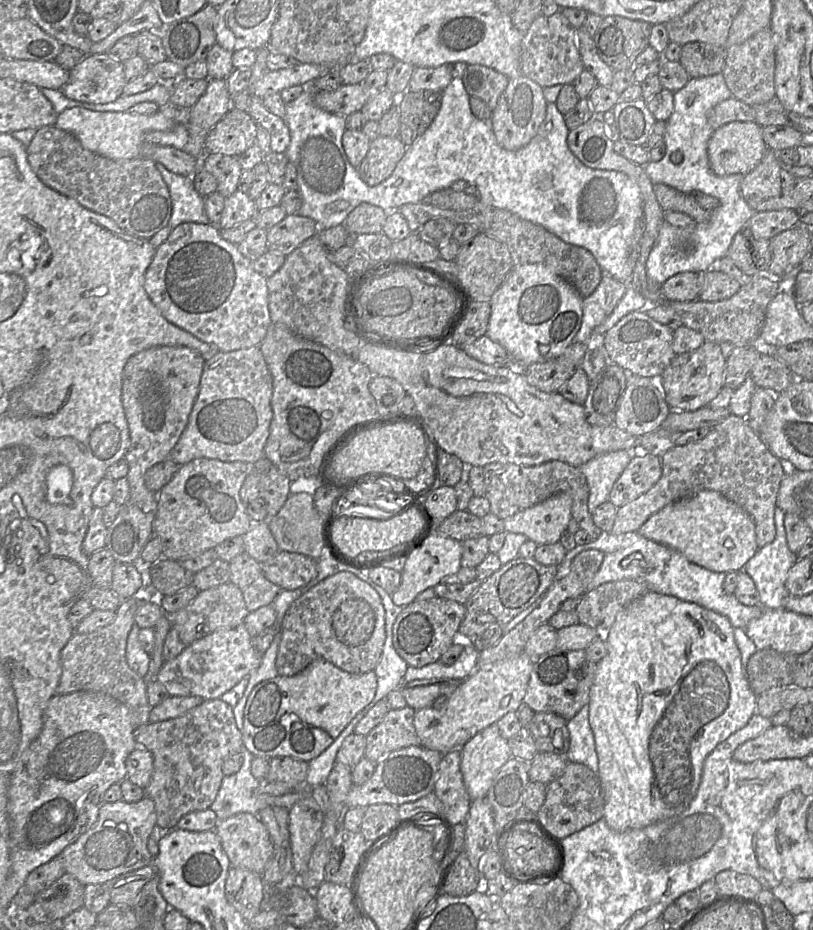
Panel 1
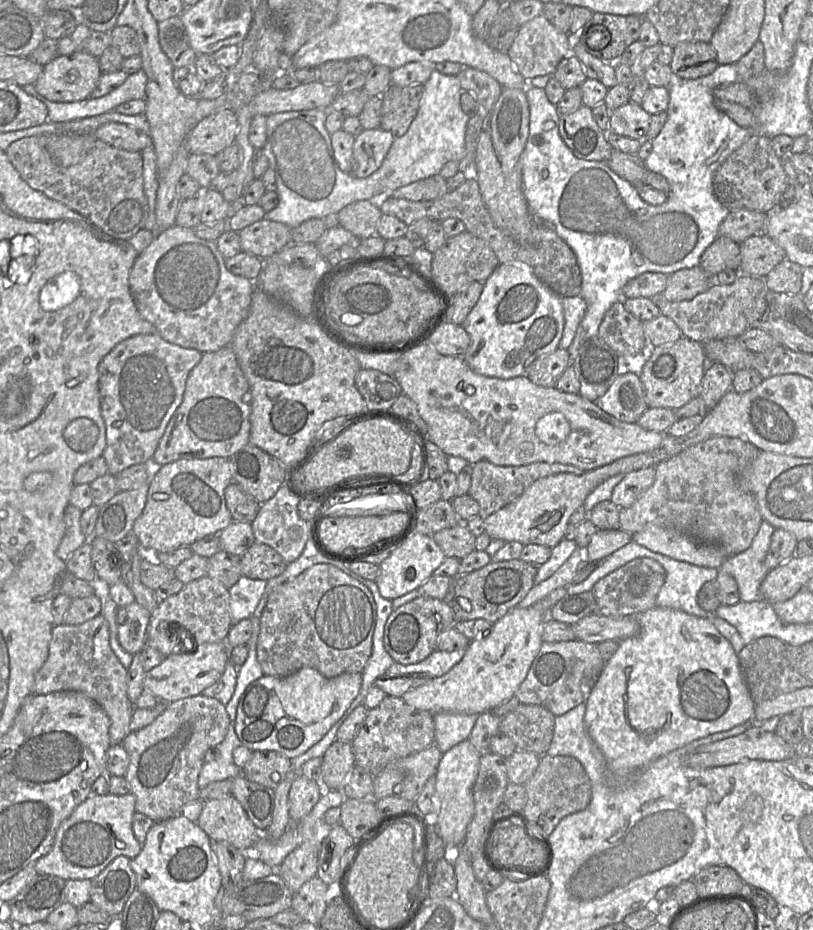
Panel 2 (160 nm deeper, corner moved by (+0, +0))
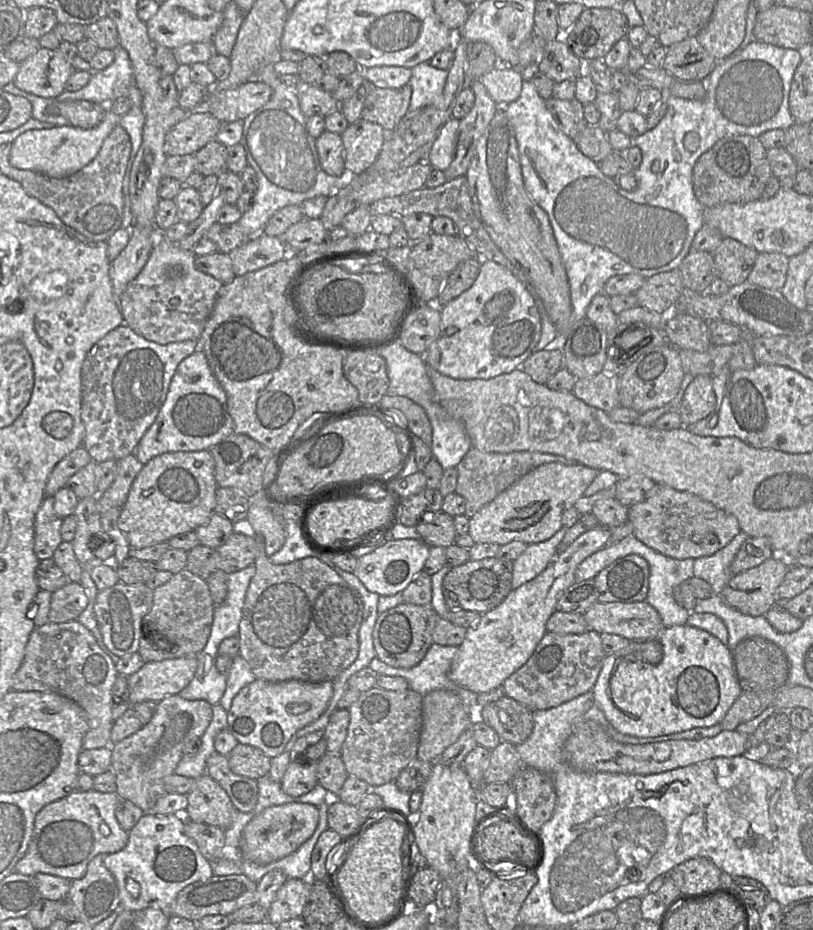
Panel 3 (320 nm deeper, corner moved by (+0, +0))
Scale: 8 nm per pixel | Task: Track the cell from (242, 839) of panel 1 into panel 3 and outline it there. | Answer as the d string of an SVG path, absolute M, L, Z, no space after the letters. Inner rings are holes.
M207 774L195 778L186 794L185 819L227 829L233 822L234 810L226 791Z

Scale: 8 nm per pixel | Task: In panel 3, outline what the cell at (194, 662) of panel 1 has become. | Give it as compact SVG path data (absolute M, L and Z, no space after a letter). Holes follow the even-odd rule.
M196 656L145 663L136 673L127 677L131 705L149 700L159 702L177 695L193 679L197 667Z

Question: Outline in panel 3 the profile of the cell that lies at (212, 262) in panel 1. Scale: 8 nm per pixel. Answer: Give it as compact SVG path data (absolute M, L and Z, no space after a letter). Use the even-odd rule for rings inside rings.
M159 238L140 274L118 299L124 324L143 338L161 344L198 340L223 283L195 266L196 255Z

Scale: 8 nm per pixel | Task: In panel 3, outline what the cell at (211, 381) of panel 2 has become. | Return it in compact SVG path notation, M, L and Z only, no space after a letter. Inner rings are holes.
M195 351L178 365L163 406L154 423L139 441L133 455L144 465L165 453L208 450L233 433L234 422L228 411L226 392L213 374L204 352Z

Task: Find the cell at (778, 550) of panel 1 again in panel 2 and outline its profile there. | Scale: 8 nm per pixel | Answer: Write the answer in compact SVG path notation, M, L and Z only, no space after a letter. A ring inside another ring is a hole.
M763 520L751 545L745 551L728 556L719 570L731 575L737 585L740 601L762 600L760 586L768 573L765 558L775 528Z

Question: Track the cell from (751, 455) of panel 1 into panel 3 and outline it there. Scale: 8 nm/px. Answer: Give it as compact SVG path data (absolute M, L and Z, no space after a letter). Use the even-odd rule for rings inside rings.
M655 484L641 502L628 507L633 535L655 551L676 559L711 556L737 536L740 526L735 516L712 503L666 484Z

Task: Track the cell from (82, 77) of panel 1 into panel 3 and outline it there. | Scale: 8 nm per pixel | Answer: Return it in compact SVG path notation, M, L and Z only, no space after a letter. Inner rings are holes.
M41 47L19 63L13 84L42 98L57 97L65 91L66 82L74 71L57 51Z

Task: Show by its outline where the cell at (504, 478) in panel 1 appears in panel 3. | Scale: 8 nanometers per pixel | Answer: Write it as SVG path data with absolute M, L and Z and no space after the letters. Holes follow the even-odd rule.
M471 447L456 466L458 479L455 492L465 499L466 509L464 515L470 519L483 506L491 502L497 495L510 487L530 470L551 462L559 462L564 465L578 464L574 460L548 453L528 451L488 453Z

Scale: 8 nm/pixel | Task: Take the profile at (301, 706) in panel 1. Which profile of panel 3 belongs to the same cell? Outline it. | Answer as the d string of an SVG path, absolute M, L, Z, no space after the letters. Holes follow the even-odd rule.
M256 679L234 697L227 711L226 729L239 744L259 748L266 756L273 758L284 752L289 740L298 730L316 721L323 714L332 695L332 681L270 682Z

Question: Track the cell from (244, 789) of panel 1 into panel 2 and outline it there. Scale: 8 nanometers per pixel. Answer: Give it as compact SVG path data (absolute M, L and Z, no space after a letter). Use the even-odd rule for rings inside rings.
M230 723L224 740L213 748L216 757L211 762L204 762L198 777L199 788L216 781L231 779L242 774L233 760L233 751L242 745L238 739L234 723Z

